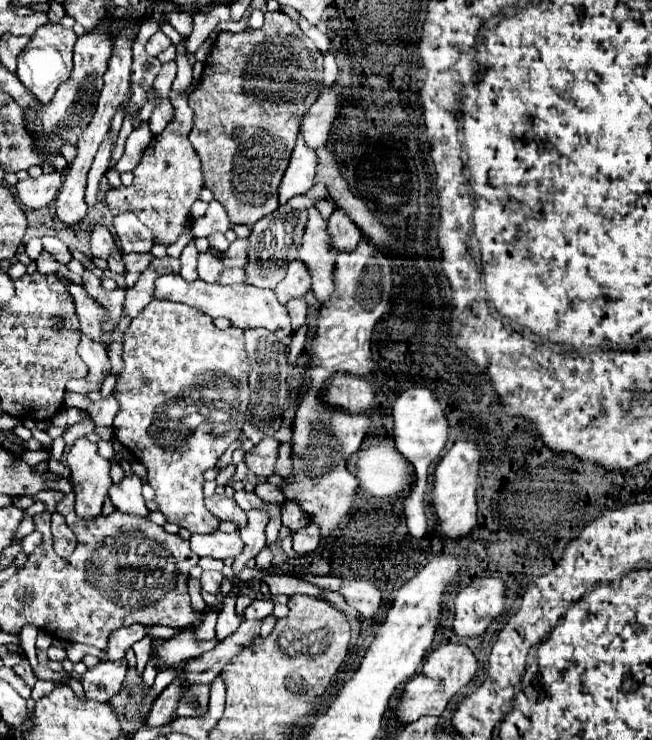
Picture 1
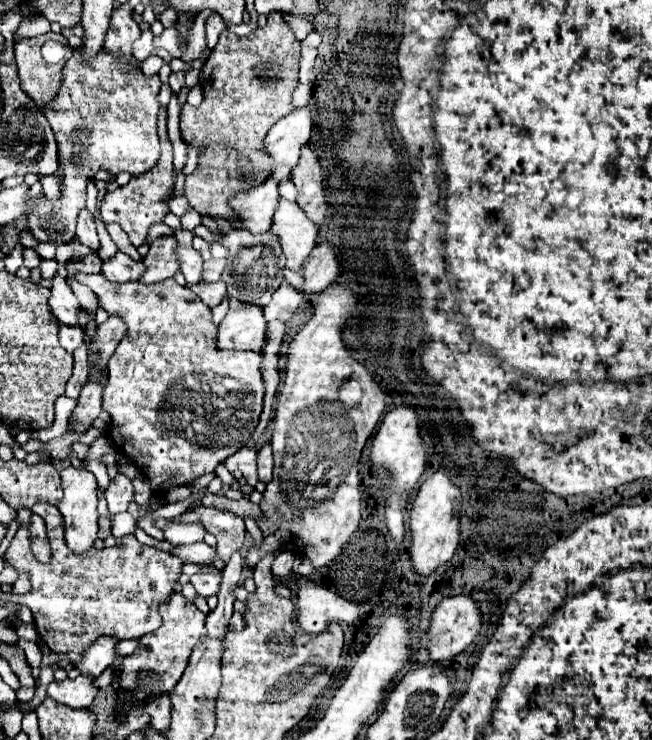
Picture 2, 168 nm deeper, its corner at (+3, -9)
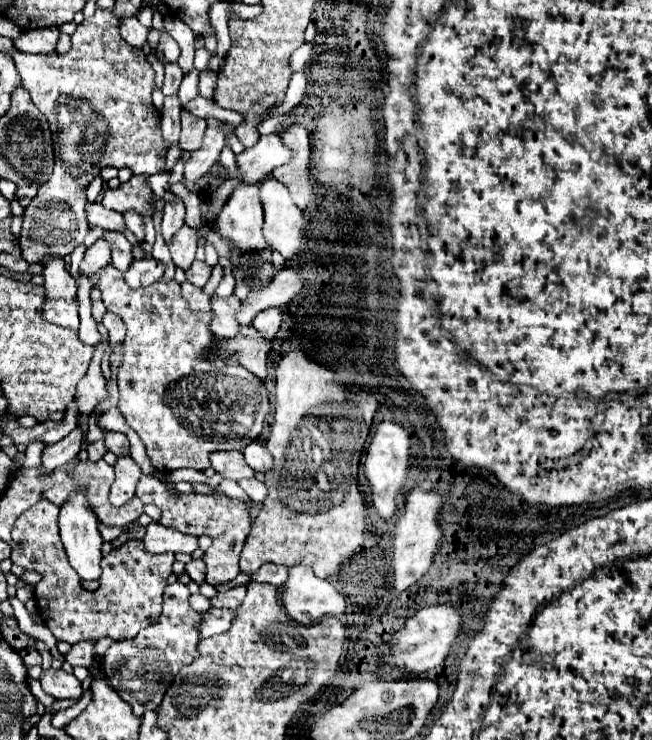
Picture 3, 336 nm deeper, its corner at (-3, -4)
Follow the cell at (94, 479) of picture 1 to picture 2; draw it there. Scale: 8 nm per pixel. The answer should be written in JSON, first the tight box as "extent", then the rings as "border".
{"extent":[58,468,98,554],"border":[[[66,468],[60,472],[60,480],[62,480],[62,490],[64,490],[64,498],[58,504],[60,516],[64,520],[64,536],[66,536],[66,546],[74,552],[74,554],[82,554],[88,552],[94,546],[94,540],[98,538],[98,512],[96,512],[96,478],[92,472],[82,470],[82,468]]]}

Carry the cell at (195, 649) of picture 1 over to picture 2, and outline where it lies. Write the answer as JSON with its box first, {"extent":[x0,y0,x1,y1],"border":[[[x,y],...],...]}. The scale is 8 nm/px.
{"extent":[116,592,206,698],"border":[[[180,592],[170,594],[170,600],[166,600],[166,604],[162,604],[160,608],[160,616],[162,626],[138,638],[138,648],[130,656],[126,656],[116,670],[116,684],[128,694],[136,692],[144,694],[144,698],[170,694],[174,690],[174,684],[180,680],[194,646],[206,633],[206,616]]]}

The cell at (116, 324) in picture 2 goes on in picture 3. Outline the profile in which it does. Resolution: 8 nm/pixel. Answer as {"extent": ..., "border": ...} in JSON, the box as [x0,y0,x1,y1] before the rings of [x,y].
{"extent":[76,341,108,435],"border":[[[100,341],[94,347],[94,357],[90,361],[90,369],[84,375],[84,379],[78,383],[78,391],[76,391],[76,401],[78,401],[78,423],[84,423],[84,435],[88,431],[88,415],[92,413],[92,409],[104,401],[108,397],[106,391],[106,379],[102,373],[102,355],[104,355],[106,343]]]}

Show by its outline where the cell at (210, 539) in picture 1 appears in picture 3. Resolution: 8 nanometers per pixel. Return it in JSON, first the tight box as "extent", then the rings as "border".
{"extent":[144,523,198,553],"border":[[[150,523],[146,527],[146,537],[144,537],[144,547],[150,553],[194,553],[198,549],[198,537],[184,535],[180,531],[162,527],[158,523]]]}

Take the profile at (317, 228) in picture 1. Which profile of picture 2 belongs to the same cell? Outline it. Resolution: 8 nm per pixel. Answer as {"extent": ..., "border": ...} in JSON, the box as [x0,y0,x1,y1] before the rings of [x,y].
{"extent":[270,200,316,274],"border":[[[280,200],[270,232],[278,238],[278,244],[286,256],[286,268],[300,274],[306,256],[316,246],[316,224],[306,218],[296,202]]]}

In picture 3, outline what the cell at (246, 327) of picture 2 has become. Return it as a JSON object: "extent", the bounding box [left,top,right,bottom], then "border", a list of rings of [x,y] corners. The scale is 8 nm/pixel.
{"extent":[212,294,242,339],"border":[[[234,294],[230,297],[214,297],[212,299],[212,333],[222,339],[232,339],[240,333],[240,323],[237,315],[241,309],[242,302]]]}

